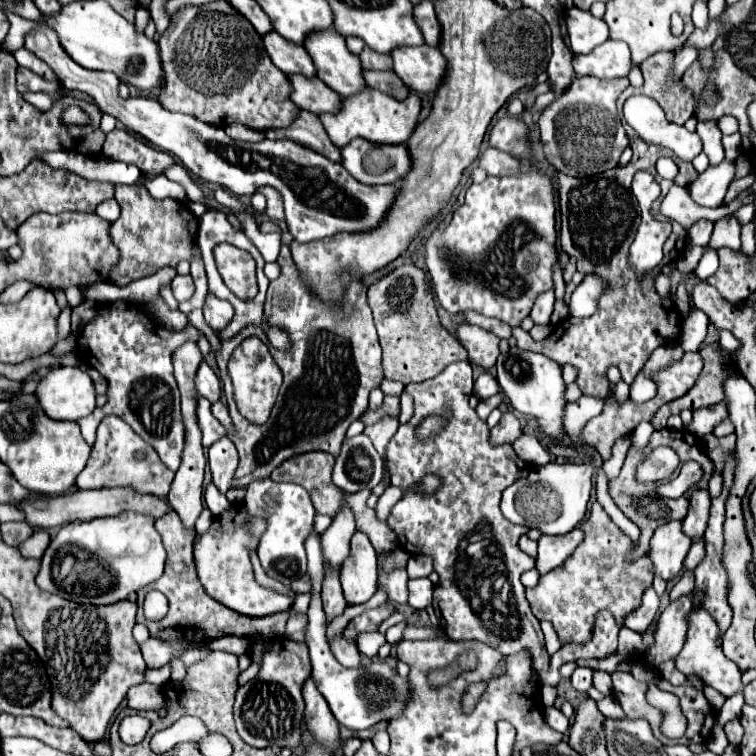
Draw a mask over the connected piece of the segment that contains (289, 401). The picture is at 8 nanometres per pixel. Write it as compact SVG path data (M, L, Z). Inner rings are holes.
M282 246L276 262L280 264L280 276L268 286L264 320L268 326L278 326L280 330L288 332L290 348L274 348L260 326L248 326L232 340L222 342L222 350L216 354L232 424L236 428L232 442L240 454L240 464L232 486L248 486L256 478L270 476L276 466L294 454L324 450L332 456L338 456L336 452L340 452L348 426L366 412L370 390L378 388L384 378L380 364L382 350L378 344L372 310L366 300L366 286L360 280L352 280L348 274L344 274L344 300L340 308L332 308L332 304L324 304L304 286L288 246ZM248 336L258 336L266 346L270 346L270 354L284 374L284 382L270 412L268 424L252 424L238 412L232 380L228 376L228 360L234 348Z

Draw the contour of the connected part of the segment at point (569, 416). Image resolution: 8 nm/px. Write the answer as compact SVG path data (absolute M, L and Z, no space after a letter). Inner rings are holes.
M582 396L578 402L566 404L566 412L564 412L564 428L566 434L572 440L574 448L584 448L586 444L580 440L582 436L582 428L586 426L588 420L592 420L594 416L598 416L604 408L604 400L600 398L592 398L592 396Z

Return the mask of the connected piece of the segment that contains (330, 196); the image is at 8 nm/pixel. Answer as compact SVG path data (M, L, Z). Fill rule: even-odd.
M36 26L28 32L24 48L44 60L60 84L68 90L82 90L96 106L114 118L118 118L128 130L140 134L150 144L164 152L178 156L190 172L206 182L228 188L234 196L252 196L260 186L274 186L284 200L286 224L292 238L300 244L334 236L338 232L370 230L380 224L390 204L394 202L394 186L368 186L354 180L342 164L332 164L326 156L316 154L292 140L262 140L262 142L238 142L230 140L222 128L204 124L186 114L172 114L154 98L120 98L118 78L112 72L94 72L76 64L58 42L56 32L48 26ZM292 176L292 180L288 180Z

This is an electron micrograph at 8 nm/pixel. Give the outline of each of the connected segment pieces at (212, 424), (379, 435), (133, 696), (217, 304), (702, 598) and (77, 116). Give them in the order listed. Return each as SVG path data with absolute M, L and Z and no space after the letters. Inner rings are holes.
M198 396L198 424L202 430L202 446L210 448L216 440L226 436L226 428L212 416L210 402L202 396Z
M384 416L384 418L378 420L374 426L368 426L368 428L364 430L364 434L372 440L372 444L376 446L376 450L382 454L382 458L386 456L386 454L384 454L384 452L386 452L386 444L390 442L390 438L394 436L394 432L396 432L398 426L400 426L400 422L398 422L396 416Z
M140 684L128 690L128 706L136 710L156 710L160 716L166 716L162 688L156 684Z
M208 296L204 304L204 320L214 332L224 330L228 326L228 320L232 320L232 304L216 296Z
M730 454L730 458L726 460L726 468L724 468L724 492L720 498L714 498L712 500L712 510L710 510L710 522L708 522L708 528L706 528L706 534L704 534L704 542L706 542L706 556L704 560L694 568L694 576L696 576L696 606L698 608L704 608L718 624L720 628L720 640L724 636L724 630L730 626L730 620L732 620L732 610L726 602L726 570L720 562L720 556L722 556L722 546L724 546L724 538L722 538L722 524L724 524L724 504L726 504L726 496L728 496L728 490L732 486L732 472L734 472L734 454Z
M68 106L68 108L62 112L60 120L62 120L64 124L78 124L78 126L85 126L89 122L89 116L84 110L80 110L78 106Z

